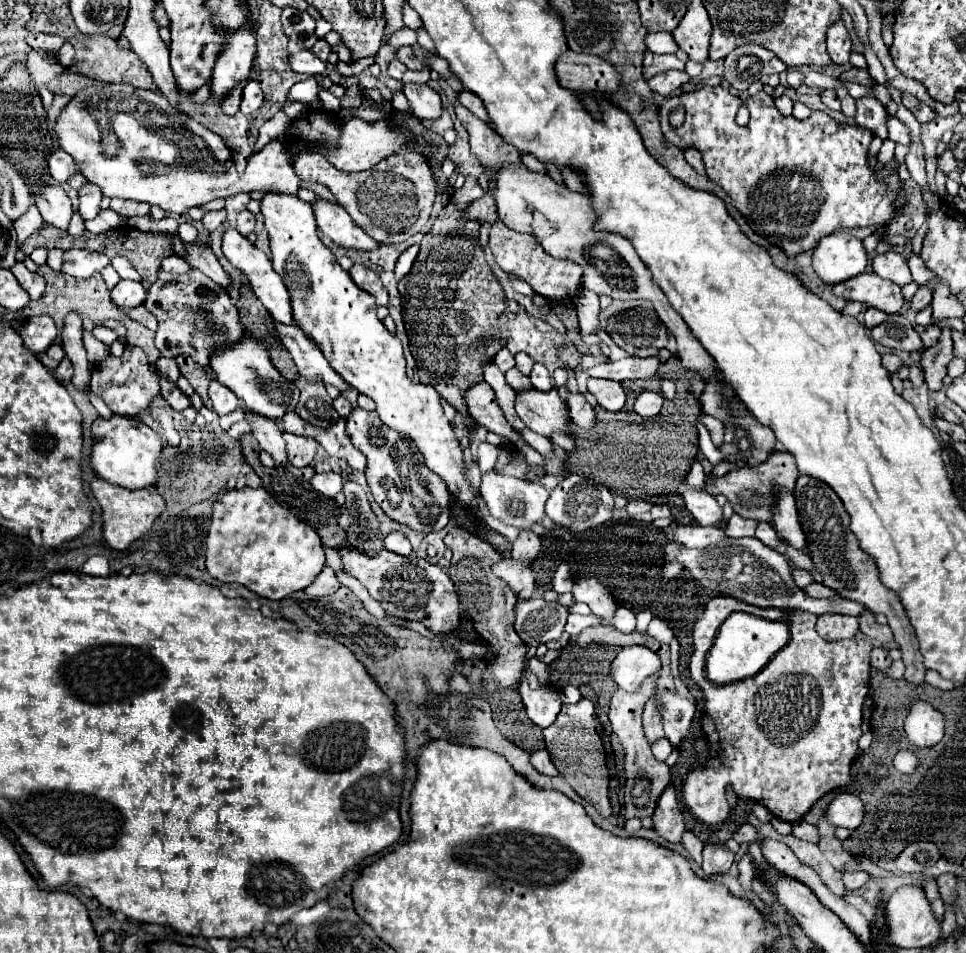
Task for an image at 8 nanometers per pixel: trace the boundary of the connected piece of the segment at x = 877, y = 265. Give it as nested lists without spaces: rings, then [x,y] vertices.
[[[894,250],[878,254],[872,260],[872,268],[878,276],[882,276],[886,280],[892,280],[898,286],[906,286],[906,284],[912,282],[912,274],[910,274],[910,268],[908,268],[904,256],[900,256]]]

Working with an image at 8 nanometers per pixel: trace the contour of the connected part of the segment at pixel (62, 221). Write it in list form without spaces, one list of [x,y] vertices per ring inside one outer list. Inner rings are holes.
[[[44,186],[40,192],[36,192],[34,204],[38,206],[44,222],[62,230],[68,228],[74,208],[62,186]]]

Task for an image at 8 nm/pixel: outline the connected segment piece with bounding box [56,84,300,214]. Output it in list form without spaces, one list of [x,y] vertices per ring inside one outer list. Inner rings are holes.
[[[98,84],[80,90],[56,118],[56,134],[60,138],[60,148],[76,160],[78,172],[84,174],[88,182],[100,186],[104,196],[146,202],[160,206],[168,214],[184,214],[192,206],[206,204],[214,198],[228,198],[238,192],[264,190],[296,196],[300,188],[300,180],[280,140],[272,140],[260,152],[252,154],[248,170],[238,176],[234,164],[228,162],[226,146],[222,148],[224,142],[220,142],[222,138],[218,134],[172,108],[162,94],[138,90],[128,84]]]

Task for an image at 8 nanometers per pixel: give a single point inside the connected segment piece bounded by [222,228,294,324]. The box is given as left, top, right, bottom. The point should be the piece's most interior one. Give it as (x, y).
(267, 285)

